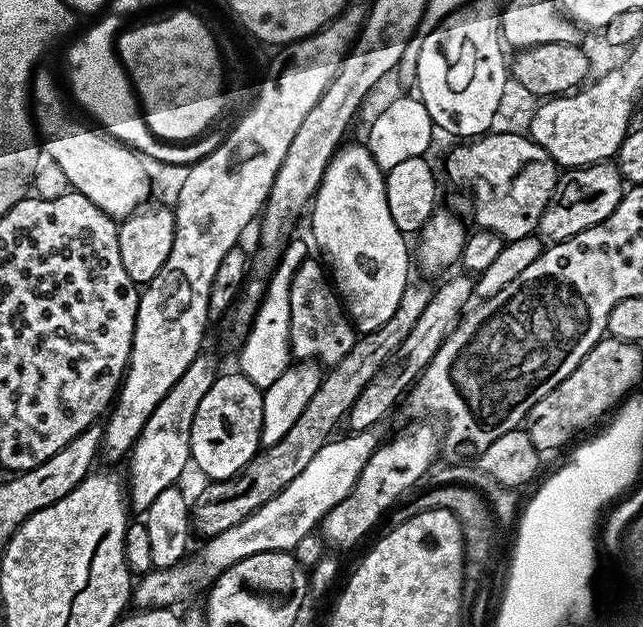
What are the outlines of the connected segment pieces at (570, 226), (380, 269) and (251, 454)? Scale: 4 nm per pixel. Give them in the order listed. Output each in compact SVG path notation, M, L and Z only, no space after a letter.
M611 161L569 169L557 181L555 192L539 219L537 233L551 243L560 243L577 236L582 230L593 228L608 218L620 205L625 191L626 184L620 169Z
M360 142L360 144L345 143L343 146L337 148L336 153L332 155L332 161L326 166L326 174L322 178L322 182L318 186L315 198L312 199L310 205L310 217L312 216L312 240L311 243L317 244L320 247L319 255L322 257L323 263L329 270L329 275L333 283L336 285L336 291L339 293L341 300L344 303L345 311L349 315L349 319L357 328L357 331L362 334L373 332L382 326L383 323L390 320L391 315L394 314L401 301L402 293L407 286L410 279L410 266L412 267L412 260L410 257L410 244L406 241L405 233L398 230L398 226L394 226L394 218L390 218L390 206L386 206L386 186L384 185L385 169L378 166L378 162L370 154L367 143Z
M226 371L220 374L206 396L199 403L198 412L194 414L193 428L190 430L191 463L200 467L200 472L209 481L229 480L236 476L247 466L260 451L262 445L260 435L262 434L262 402L264 394L262 389L254 386L250 378L246 378L239 371Z

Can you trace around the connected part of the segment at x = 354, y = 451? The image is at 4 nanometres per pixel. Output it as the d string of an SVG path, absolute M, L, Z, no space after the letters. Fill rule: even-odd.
M383 423L370 426L361 432L349 431L348 436L333 438L314 454L314 459L270 502L258 506L254 514L242 518L238 526L222 530L222 534L209 536L203 541L200 553L196 557L186 558L181 564L169 568L153 568L151 572L139 577L134 584L134 604L137 609L172 608L183 602L195 592L203 593L216 583L216 579L230 566L250 558L250 554L267 552L292 552L293 548L306 538L306 534L321 527L324 516L330 514L348 494L354 490L363 467L373 451L379 448L385 439Z

